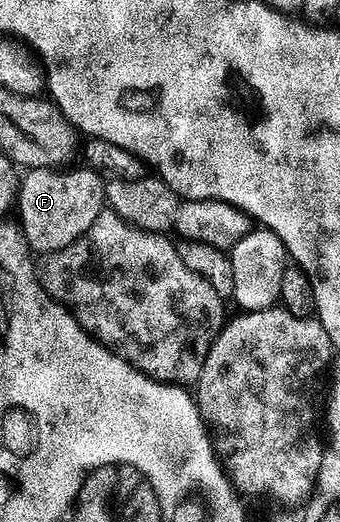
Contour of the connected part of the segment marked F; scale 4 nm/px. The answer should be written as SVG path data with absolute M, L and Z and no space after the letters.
M90 167L82 168L67 171L72 173L59 169L28 169L22 174L17 198L17 221L27 246L36 254L56 253L69 247L69 243L93 227L93 219L97 219L99 212L105 208L104 178Z

